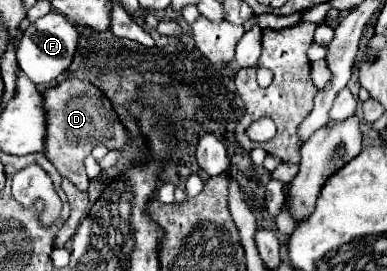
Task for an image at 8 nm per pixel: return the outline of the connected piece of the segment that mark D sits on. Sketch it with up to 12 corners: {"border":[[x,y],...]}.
{"border":[[88,81],[44,93],[44,155],[86,191],[84,159],[126,129]]}

